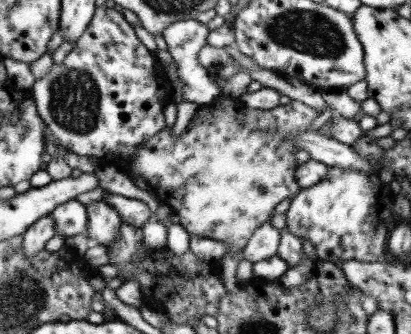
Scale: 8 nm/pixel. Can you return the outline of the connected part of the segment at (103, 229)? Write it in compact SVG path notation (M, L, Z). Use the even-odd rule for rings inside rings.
M92 201L86 206L88 210L89 237L99 245L109 248L119 234L122 225L119 213L106 202Z

